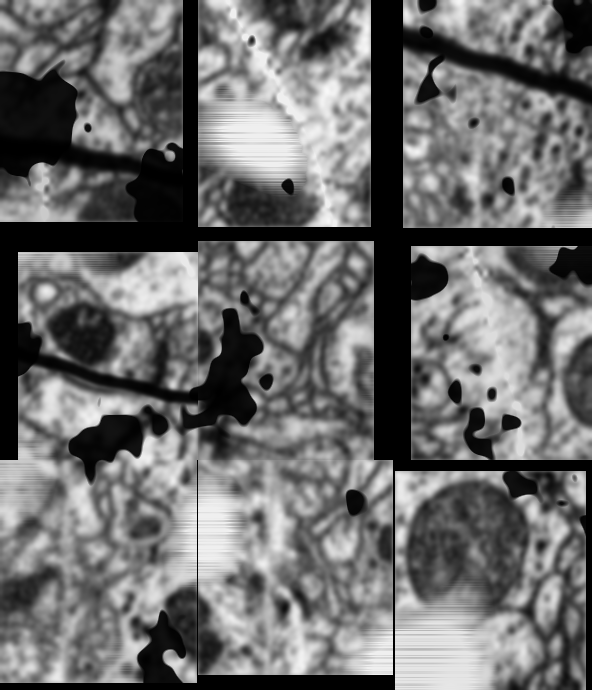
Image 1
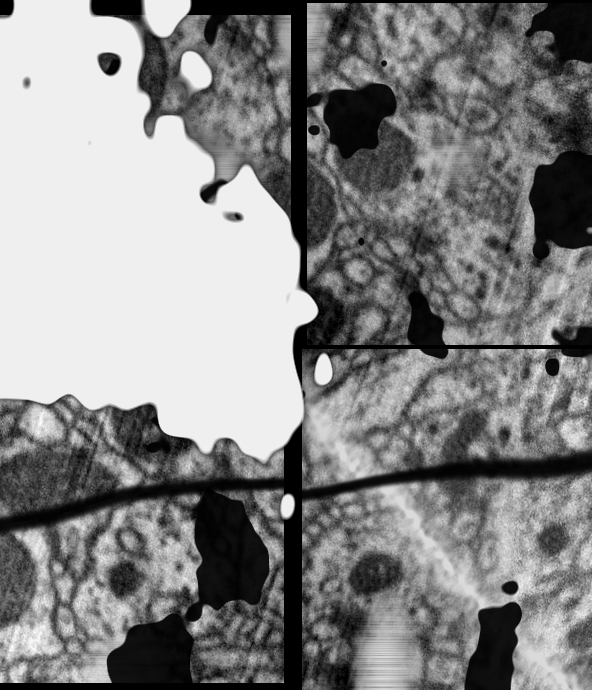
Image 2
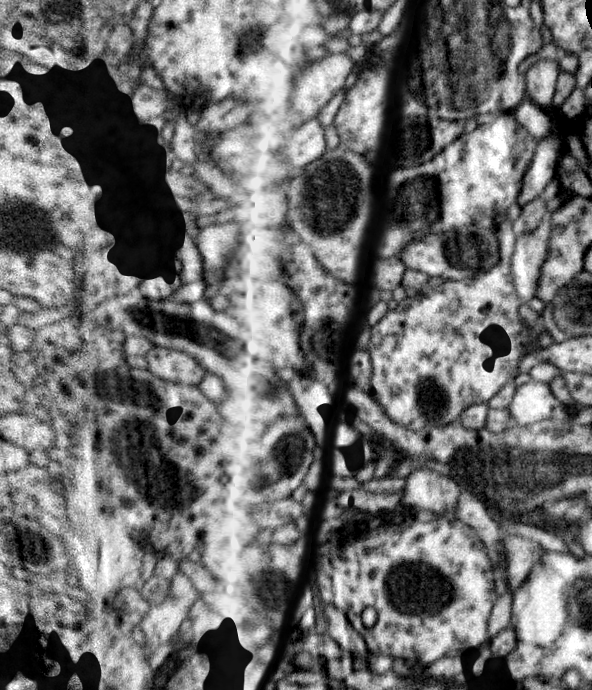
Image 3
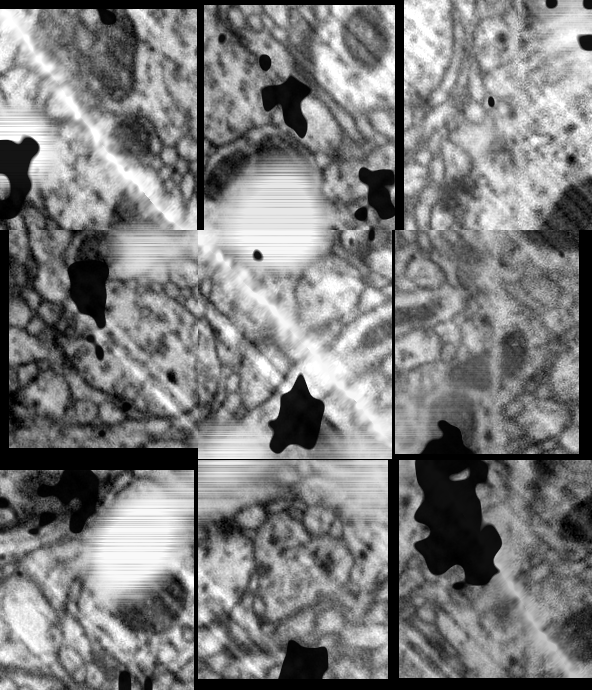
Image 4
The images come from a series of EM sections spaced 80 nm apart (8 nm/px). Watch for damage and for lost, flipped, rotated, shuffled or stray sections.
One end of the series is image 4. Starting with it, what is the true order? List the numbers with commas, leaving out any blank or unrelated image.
4, 3, 2, 1

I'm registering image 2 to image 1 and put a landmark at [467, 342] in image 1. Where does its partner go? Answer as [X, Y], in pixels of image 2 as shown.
[133, 566]

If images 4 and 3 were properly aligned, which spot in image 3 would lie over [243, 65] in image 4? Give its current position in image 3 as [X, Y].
[374, 86]

